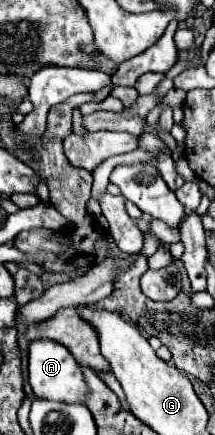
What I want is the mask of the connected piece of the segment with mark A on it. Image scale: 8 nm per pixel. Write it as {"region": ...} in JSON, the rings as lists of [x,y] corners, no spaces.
{"region":[[[41,338],[33,340],[29,344],[29,384],[39,398],[47,400],[61,400],[61,402],[83,402],[85,396],[85,380],[81,374],[81,366],[75,362],[75,358],[61,346],[59,342]]]}

